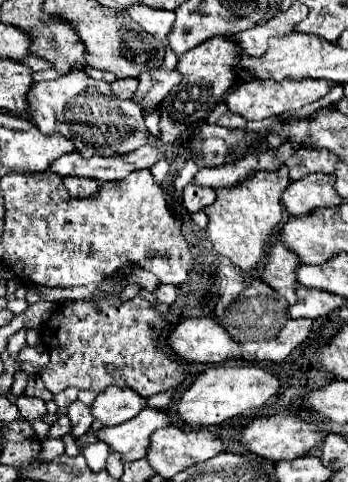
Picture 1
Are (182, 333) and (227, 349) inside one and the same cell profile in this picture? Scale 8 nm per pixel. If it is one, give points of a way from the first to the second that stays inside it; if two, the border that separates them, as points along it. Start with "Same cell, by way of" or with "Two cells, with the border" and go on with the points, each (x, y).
Same cell, by way of (195, 331)

